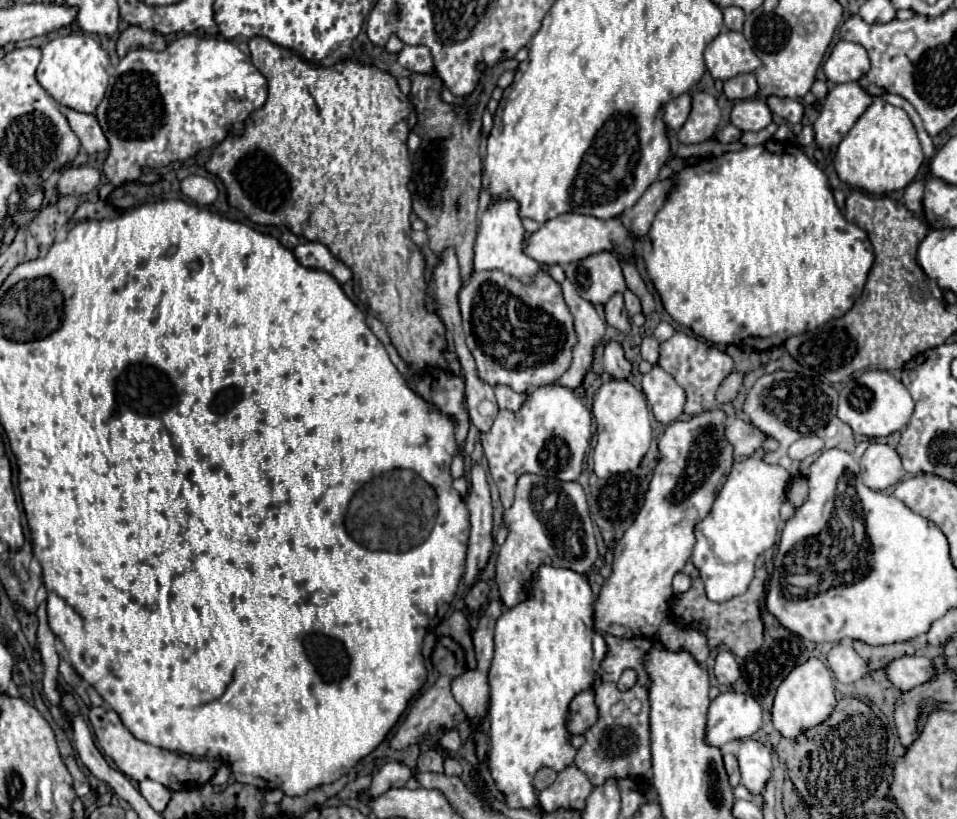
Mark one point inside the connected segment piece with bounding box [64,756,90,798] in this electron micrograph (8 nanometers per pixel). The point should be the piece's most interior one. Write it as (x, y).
(81, 785)

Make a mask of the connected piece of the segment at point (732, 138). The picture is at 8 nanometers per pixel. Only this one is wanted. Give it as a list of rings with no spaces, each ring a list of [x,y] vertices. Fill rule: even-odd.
[[[732,124],[724,126],[724,128],[722,128],[722,130],[718,130],[718,134],[716,134],[718,142],[724,142],[724,144],[730,144],[730,142],[736,142],[736,140],[740,140],[740,136],[742,136],[742,132],[740,132],[738,128],[734,128]]]

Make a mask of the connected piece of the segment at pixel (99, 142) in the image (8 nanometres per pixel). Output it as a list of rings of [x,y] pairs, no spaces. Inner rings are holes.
[[[62,108],[62,112],[68,118],[74,134],[80,138],[82,148],[88,154],[108,150],[108,140],[106,140],[106,136],[104,136],[94,114],[82,114],[82,112],[76,112],[76,110],[70,110],[70,108]]]

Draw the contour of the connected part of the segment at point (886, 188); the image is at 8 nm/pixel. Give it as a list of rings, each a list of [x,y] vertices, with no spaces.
[[[874,98],[868,110],[858,118],[846,138],[838,144],[834,156],[838,178],[870,194],[888,194],[906,188],[914,180],[922,162],[924,154],[912,120],[902,108],[896,108],[882,98]]]

